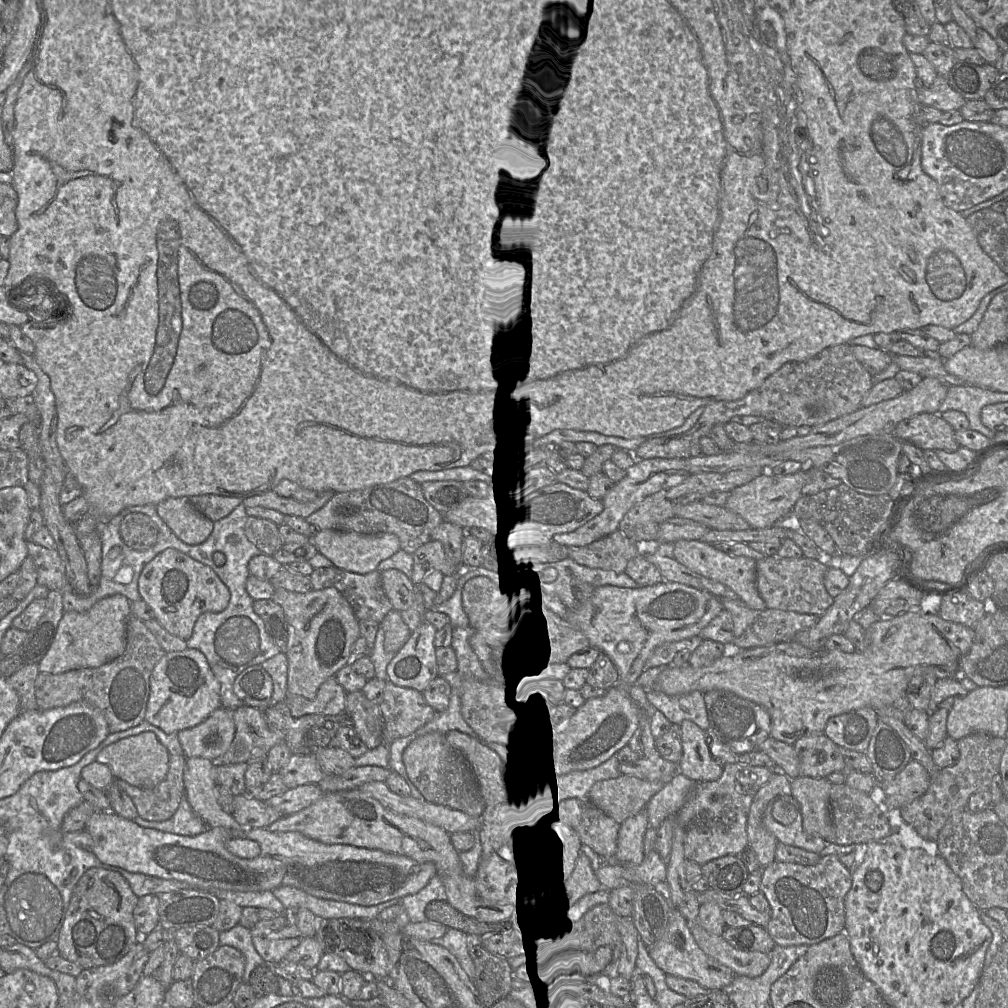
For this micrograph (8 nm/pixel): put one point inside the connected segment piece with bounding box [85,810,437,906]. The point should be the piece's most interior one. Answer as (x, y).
(358, 875)

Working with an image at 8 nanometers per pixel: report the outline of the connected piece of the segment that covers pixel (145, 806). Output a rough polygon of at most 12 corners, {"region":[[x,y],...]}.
{"region":[[170,754],[167,774],[154,788],[122,779],[140,817],[161,822],[184,796],[186,759]]}

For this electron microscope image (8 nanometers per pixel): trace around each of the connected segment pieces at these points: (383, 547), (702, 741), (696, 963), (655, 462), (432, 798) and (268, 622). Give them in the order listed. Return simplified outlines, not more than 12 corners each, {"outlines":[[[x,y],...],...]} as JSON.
{"outlines":[[[317,530],[309,539],[333,566],[377,570],[401,549],[392,533]],[[689,720],[679,726],[680,774],[696,783],[718,780],[706,732]],[[672,908],[666,933],[647,947],[667,975],[708,990],[735,978],[708,956]],[[684,459],[636,460],[601,500],[603,510],[560,547],[584,547],[615,532],[645,497],[682,483]],[[445,734],[418,737],[403,761],[427,802],[481,819],[475,775]],[[273,599],[255,600],[254,612],[282,653],[287,652],[290,624]]]}

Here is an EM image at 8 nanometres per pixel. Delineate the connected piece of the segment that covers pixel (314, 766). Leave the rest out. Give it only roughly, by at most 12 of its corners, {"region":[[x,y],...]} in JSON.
{"region":[[292,754],[279,774],[288,789],[326,776],[315,755]]}

